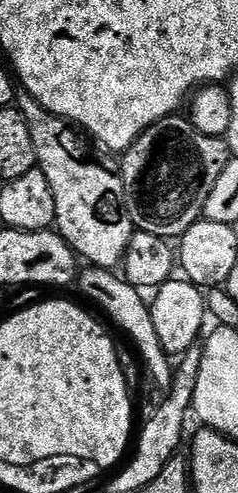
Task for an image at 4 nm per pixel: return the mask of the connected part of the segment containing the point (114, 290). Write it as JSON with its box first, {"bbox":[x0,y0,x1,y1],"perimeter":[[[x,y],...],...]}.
{"bbox":[78,266,174,395],"perimeter":[[[87,266],[79,272],[78,286],[81,291],[98,306],[102,307],[113,323],[120,327],[135,343],[160,394],[167,395],[171,391],[174,380],[174,365],[171,358],[160,345],[156,327],[152,322],[149,302],[144,301],[143,292],[132,286],[123,276],[109,268]]]}

